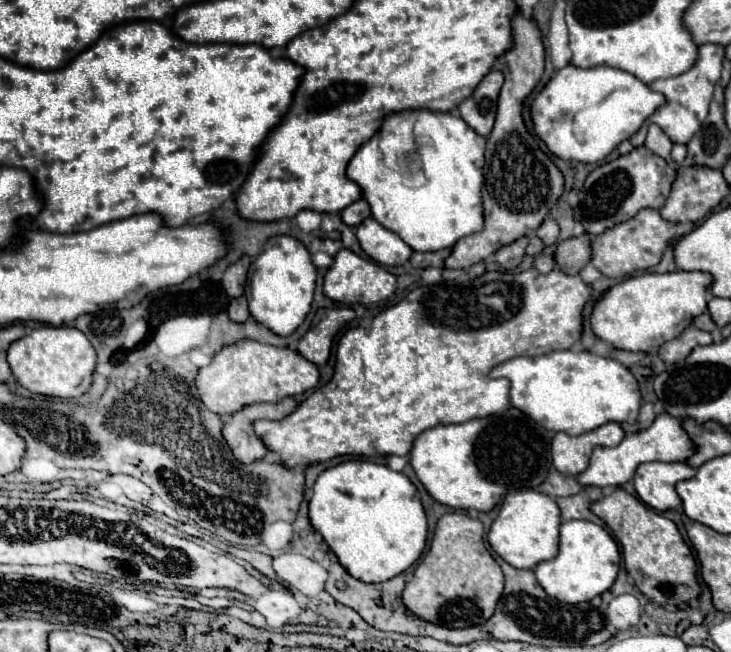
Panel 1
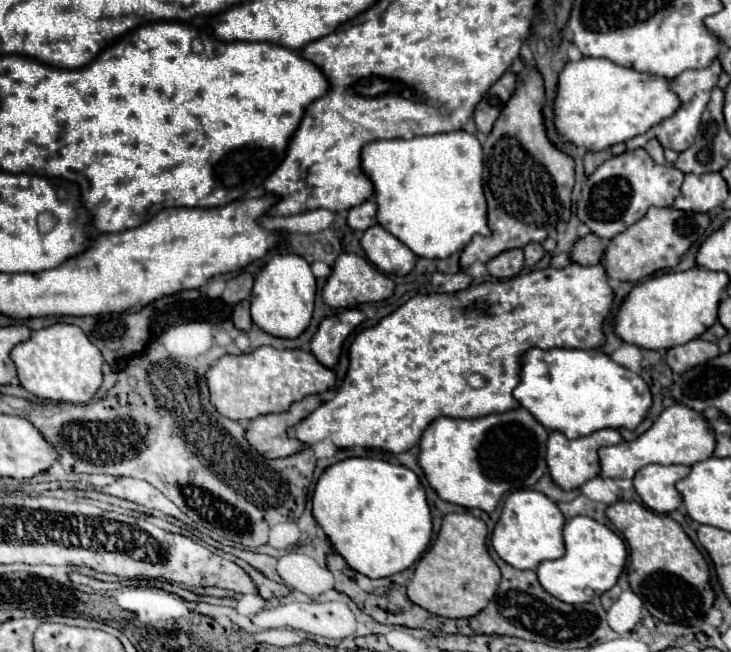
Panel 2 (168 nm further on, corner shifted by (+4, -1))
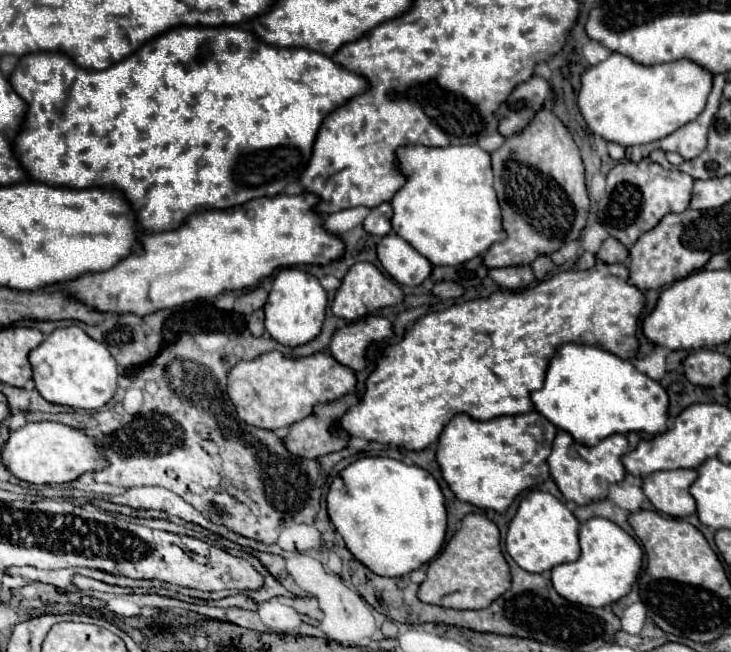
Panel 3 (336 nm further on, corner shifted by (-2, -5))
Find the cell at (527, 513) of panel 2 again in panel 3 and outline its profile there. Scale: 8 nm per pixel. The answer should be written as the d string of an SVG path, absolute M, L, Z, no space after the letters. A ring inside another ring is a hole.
M532 490L522 498L514 520L508 526L506 552L520 568L542 574L558 564L578 560L580 556L578 528L580 528L578 518L558 498L542 490Z

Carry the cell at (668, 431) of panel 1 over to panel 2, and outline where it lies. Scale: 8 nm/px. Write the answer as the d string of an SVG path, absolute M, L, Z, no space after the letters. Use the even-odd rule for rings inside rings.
M674 404L670 408L666 408L658 420L636 440L632 442L620 442L614 446L604 446L598 450L598 458L600 458L600 476L602 478L632 478L642 466L646 464L684 464L684 466L692 466L700 460L710 458L714 452L714 434L710 434L708 422L704 420L702 414L682 406L682 404Z

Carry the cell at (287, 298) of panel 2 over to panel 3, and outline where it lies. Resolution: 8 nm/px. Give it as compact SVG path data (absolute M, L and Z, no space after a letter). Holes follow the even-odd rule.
M284 268L276 274L268 302L264 306L266 330L282 346L292 346L292 348L302 346L320 334L326 316L326 306L328 306L326 290L312 274L300 268Z

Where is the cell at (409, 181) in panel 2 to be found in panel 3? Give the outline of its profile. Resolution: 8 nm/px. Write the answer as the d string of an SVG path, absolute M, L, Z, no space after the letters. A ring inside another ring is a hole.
M406 146L396 156L408 180L392 198L392 228L434 266L464 264L506 238L494 192L490 154L480 146Z

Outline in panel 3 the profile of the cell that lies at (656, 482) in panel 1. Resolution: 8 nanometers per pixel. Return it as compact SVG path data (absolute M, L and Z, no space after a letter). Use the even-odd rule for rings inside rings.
M696 470L654 472L644 478L642 490L656 510L674 518L684 518L696 512L696 502L688 490L696 478Z

